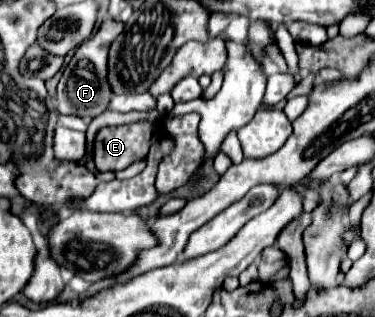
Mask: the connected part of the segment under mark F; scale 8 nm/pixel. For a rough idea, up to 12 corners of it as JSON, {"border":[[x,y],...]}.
{"border":[[107,19],[57,87],[59,113],[95,117],[111,95],[107,51],[123,31]]}

